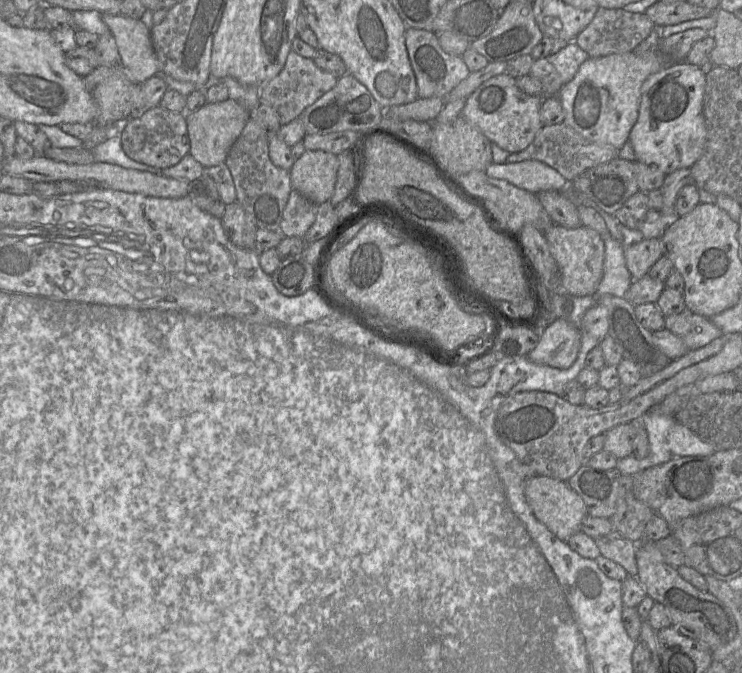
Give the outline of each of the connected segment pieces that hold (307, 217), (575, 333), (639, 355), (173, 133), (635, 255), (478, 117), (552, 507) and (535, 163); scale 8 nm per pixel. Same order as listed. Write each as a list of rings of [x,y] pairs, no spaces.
[[[293,189],[283,212],[280,233],[286,237],[303,238],[316,215],[317,205]]]
[[[558,318],[545,329],[537,328],[540,340],[527,357],[536,364],[569,368],[577,359],[581,346],[581,331],[564,318]]]
[[[612,294],[596,295],[597,304],[603,305],[608,312],[609,331],[615,344],[619,347],[624,359],[634,362],[640,370],[642,377],[651,376],[664,369],[671,360],[663,354],[653,343],[653,332],[646,329],[637,319],[634,307],[625,298],[617,297]]]
[[[160,106],[125,121],[120,139],[123,151],[129,158],[158,169],[177,165],[190,150],[185,114],[171,112]]]
[[[660,238],[643,239],[641,242],[625,247],[626,266],[633,278],[639,280],[664,254]]]
[[[502,73],[482,83],[466,98],[462,117],[480,130],[491,143],[511,153],[525,150],[542,129],[540,108],[544,98],[521,91],[513,78]]]
[[[534,475],[525,483],[525,496],[535,517],[564,542],[580,531],[581,524],[588,515],[581,497],[567,482],[555,478]]]
[[[538,160],[492,163],[485,173],[535,195],[545,191],[564,191],[569,183],[557,170]]]

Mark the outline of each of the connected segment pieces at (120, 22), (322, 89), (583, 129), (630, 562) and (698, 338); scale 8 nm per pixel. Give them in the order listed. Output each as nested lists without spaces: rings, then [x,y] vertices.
[[[102,14],[120,55],[120,66],[129,80],[142,84],[160,72],[150,29],[140,19]]]
[[[291,50],[281,72],[260,86],[259,101],[275,109],[281,125],[285,125],[297,119],[305,108],[331,90],[338,79],[335,75],[317,67],[313,59],[305,58]]]
[[[650,50],[642,54],[632,51],[603,57],[589,57],[580,65],[574,78],[564,84],[557,95],[565,112],[564,122],[589,141],[610,145],[620,150],[629,139],[631,129],[638,119],[643,83],[650,75],[671,63],[675,62],[659,50]]]
[[[617,531],[594,539],[601,556],[622,566],[628,573],[628,577],[636,577],[638,573],[636,563],[636,544],[625,538]]]
[[[687,307],[679,314],[665,316],[665,329],[681,338],[689,351],[704,347],[723,335],[710,318],[695,314]]]

